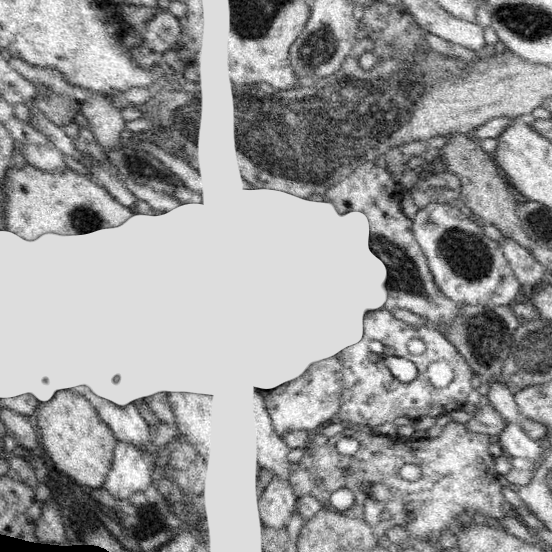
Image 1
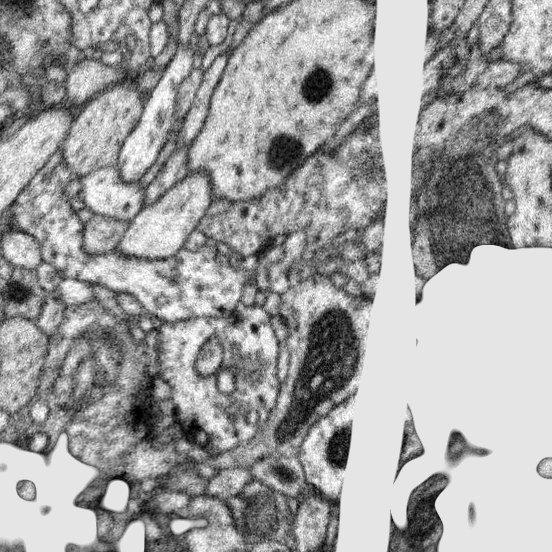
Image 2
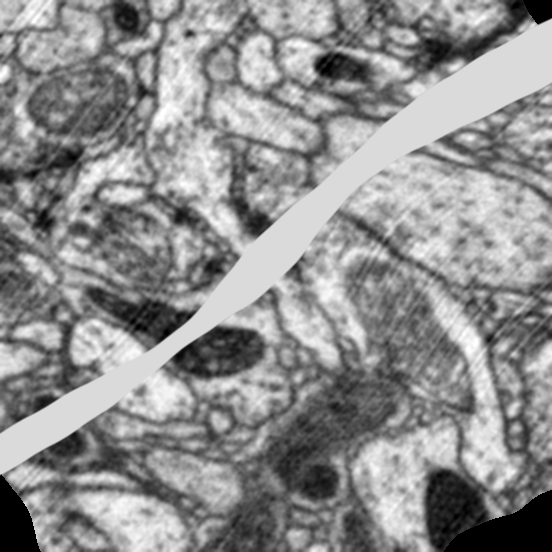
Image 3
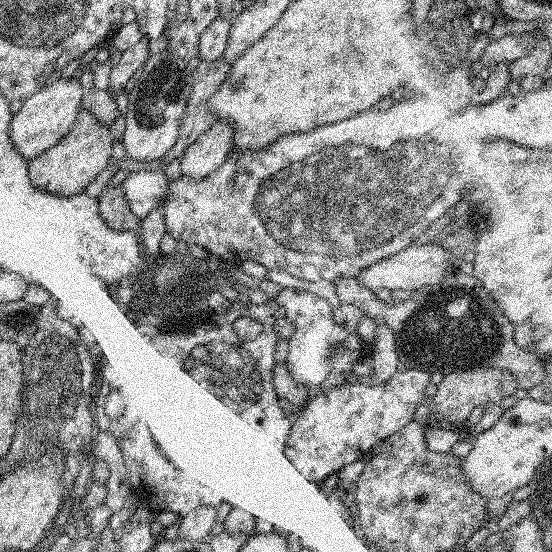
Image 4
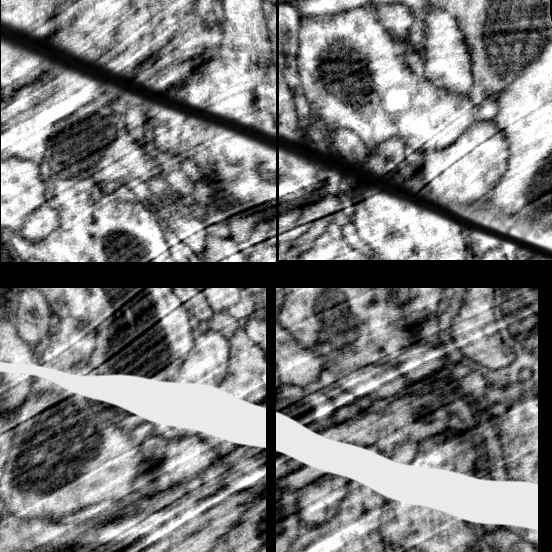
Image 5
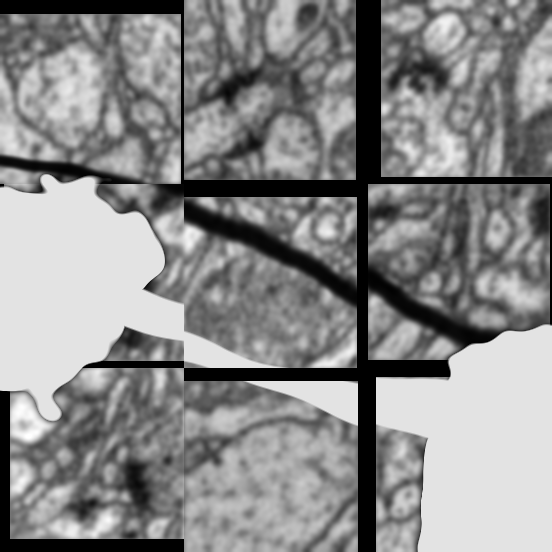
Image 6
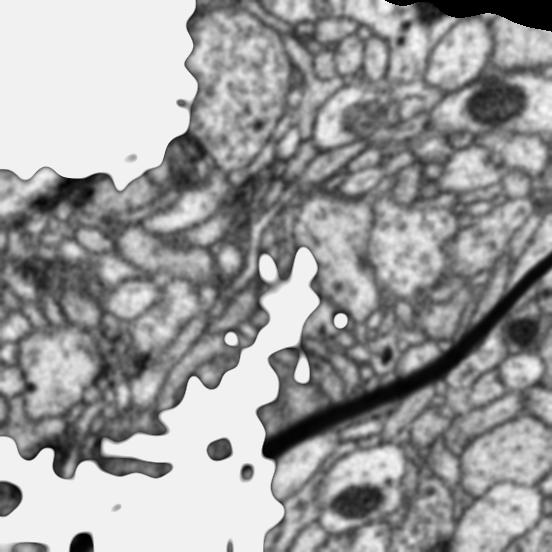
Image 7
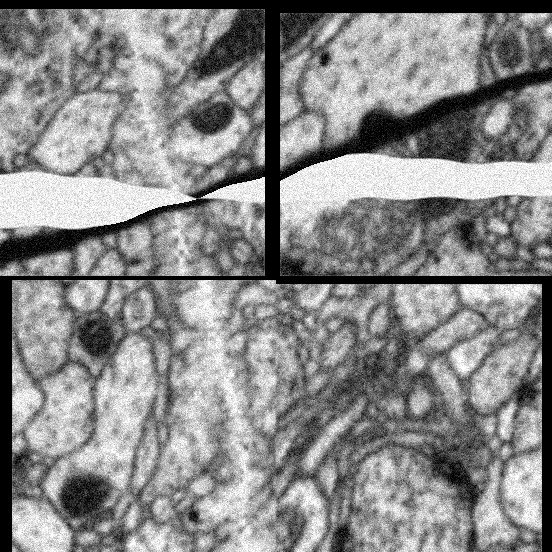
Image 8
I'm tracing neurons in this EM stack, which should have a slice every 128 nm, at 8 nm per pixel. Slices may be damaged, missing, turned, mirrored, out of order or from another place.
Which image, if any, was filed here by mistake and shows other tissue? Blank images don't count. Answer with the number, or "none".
5

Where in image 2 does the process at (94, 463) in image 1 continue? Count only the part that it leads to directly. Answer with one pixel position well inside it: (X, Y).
(96, 136)

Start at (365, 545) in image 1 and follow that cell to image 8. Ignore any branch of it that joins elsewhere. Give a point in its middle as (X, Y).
(68, 419)

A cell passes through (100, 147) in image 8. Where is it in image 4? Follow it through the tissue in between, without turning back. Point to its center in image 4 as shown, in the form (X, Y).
(49, 117)

